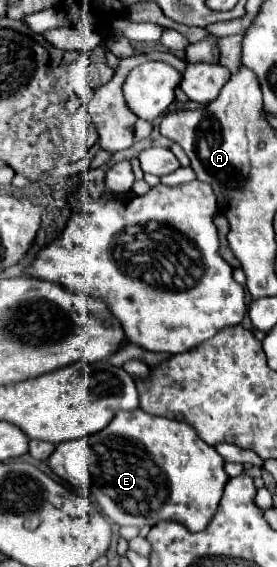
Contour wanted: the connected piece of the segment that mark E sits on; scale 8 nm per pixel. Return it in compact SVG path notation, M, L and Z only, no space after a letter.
M134 411L128 413L124 419L112 419L110 425L100 433L88 435L86 443L90 447L90 483L86 491L94 495L102 513L108 515L114 523L152 527L158 521L172 519L184 523L190 531L202 531L216 513L224 483L228 481L228 475L222 469L224 461L220 459L216 449L204 443L186 423Z

